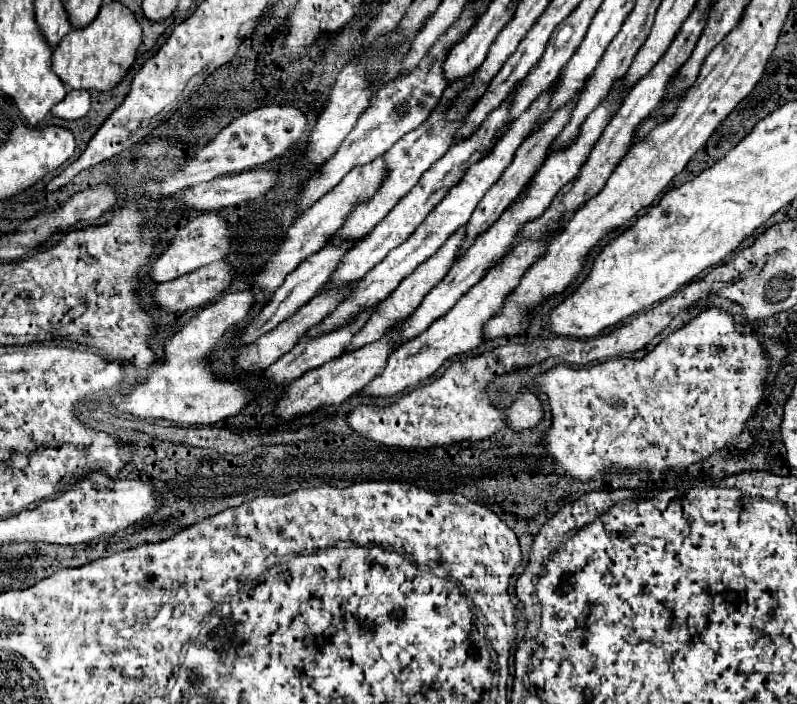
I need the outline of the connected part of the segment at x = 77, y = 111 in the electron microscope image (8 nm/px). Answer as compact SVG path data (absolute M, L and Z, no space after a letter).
M70 89L66 93L64 101L60 101L52 107L52 115L66 119L66 121L80 119L88 111L90 111L90 93L86 89Z

